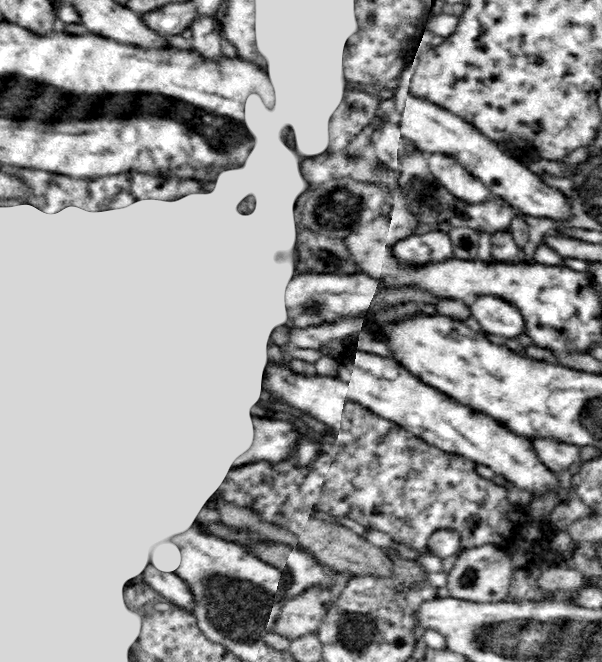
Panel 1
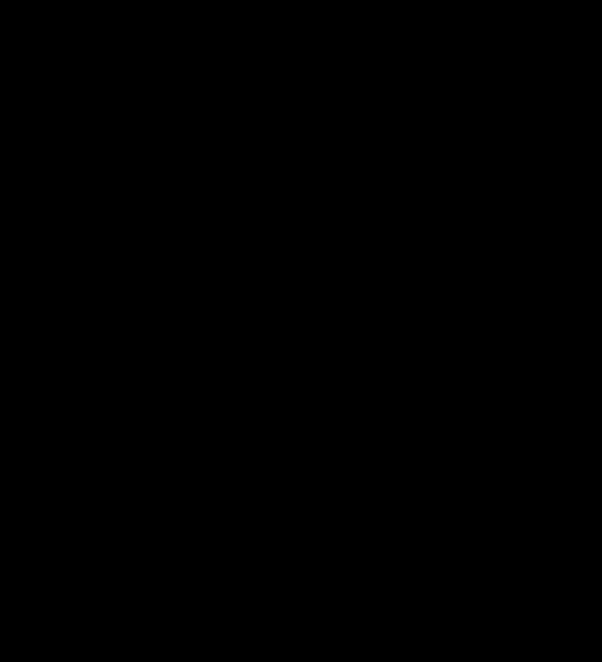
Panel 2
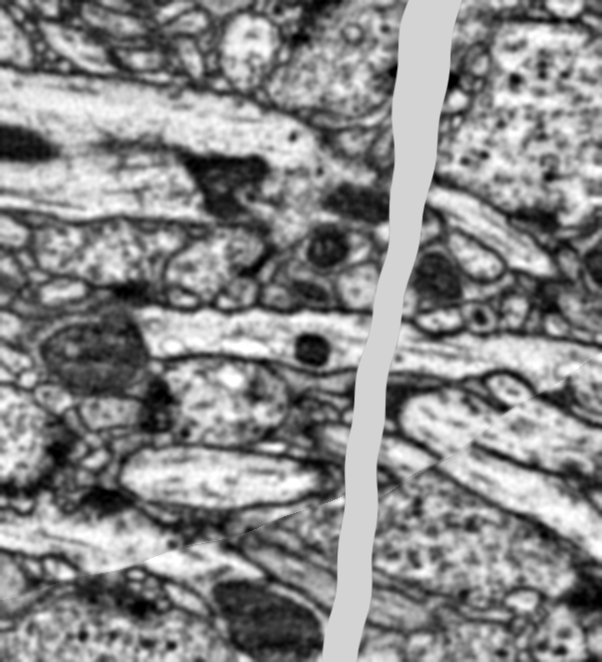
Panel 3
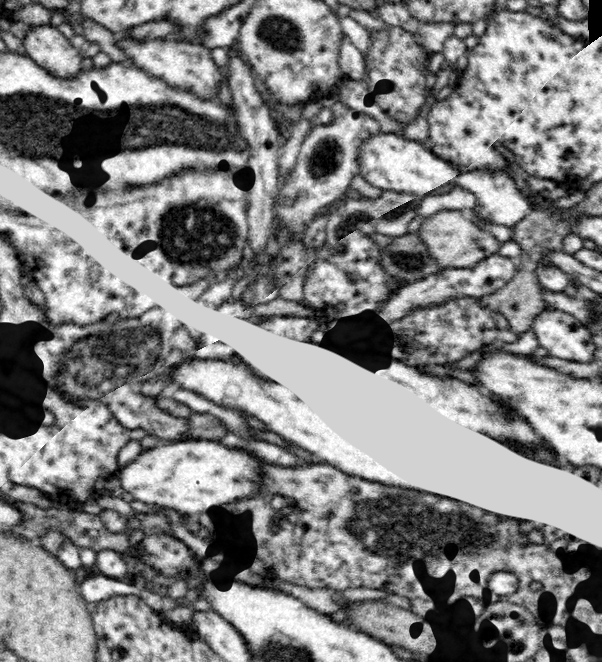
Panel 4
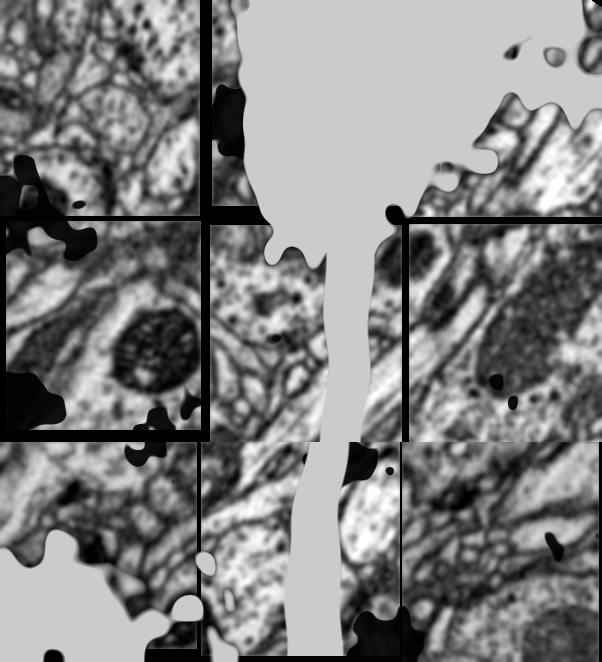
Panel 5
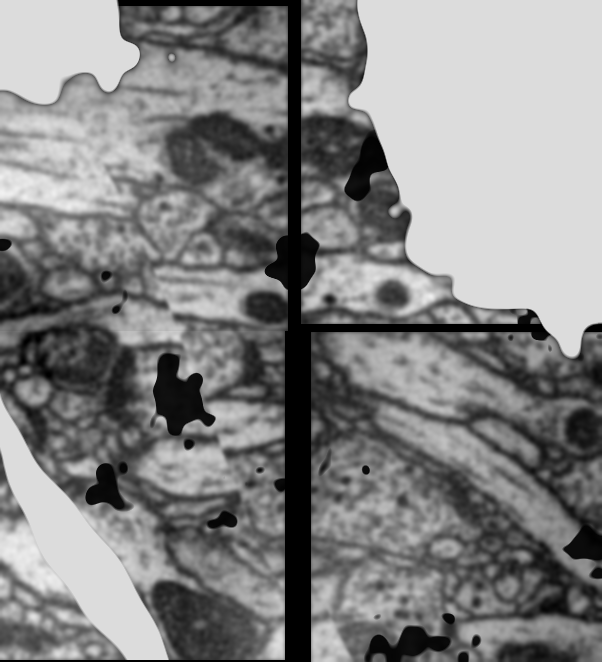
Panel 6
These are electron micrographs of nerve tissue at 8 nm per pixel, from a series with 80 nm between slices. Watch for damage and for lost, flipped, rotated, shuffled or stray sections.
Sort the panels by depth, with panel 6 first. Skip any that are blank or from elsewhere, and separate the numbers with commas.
6, 3, 1, 4, 5

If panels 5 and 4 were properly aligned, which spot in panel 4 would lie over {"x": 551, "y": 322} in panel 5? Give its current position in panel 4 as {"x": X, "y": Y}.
{"x": 427, "y": 540}

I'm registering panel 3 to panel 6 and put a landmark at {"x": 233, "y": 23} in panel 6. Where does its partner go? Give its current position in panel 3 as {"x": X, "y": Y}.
{"x": 271, "y": 69}

